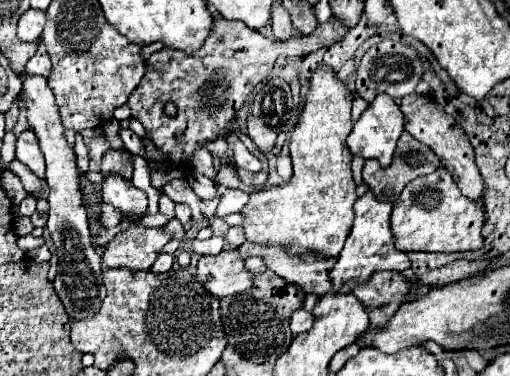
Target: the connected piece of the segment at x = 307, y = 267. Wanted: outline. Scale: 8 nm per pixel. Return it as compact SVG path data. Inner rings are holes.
M244 242L238 250L242 258L262 256L270 270L274 270L286 282L298 284L306 294L322 296L332 288L328 274L336 264L336 258L328 258L324 254L300 254L300 258L292 258L288 250L278 248L280 246L256 246L252 242Z

